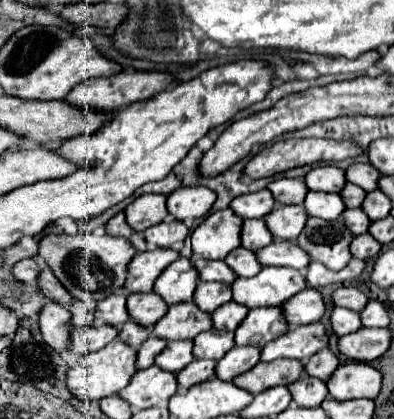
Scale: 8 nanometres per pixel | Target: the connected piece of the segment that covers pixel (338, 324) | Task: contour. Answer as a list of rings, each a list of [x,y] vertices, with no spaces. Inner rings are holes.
[[[334,308],[330,322],[332,322],[332,330],[338,336],[352,334],[354,330],[360,330],[362,328],[360,314],[358,312],[352,312],[352,310],[344,310],[344,308]]]

